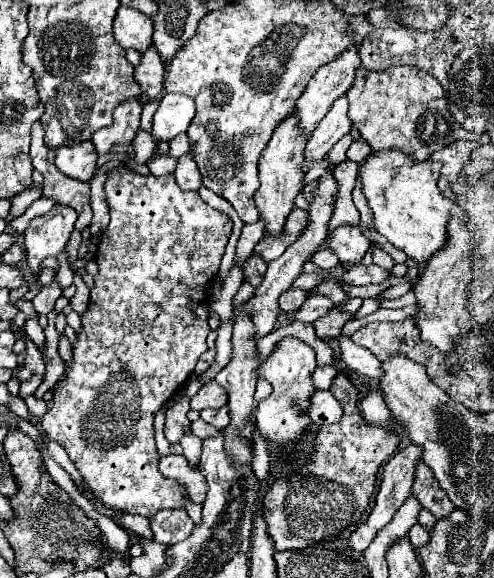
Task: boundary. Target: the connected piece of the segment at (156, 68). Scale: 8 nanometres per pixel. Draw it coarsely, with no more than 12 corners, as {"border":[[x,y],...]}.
{"border":[[151,46],[135,68],[141,92],[157,98],[165,64]]}

